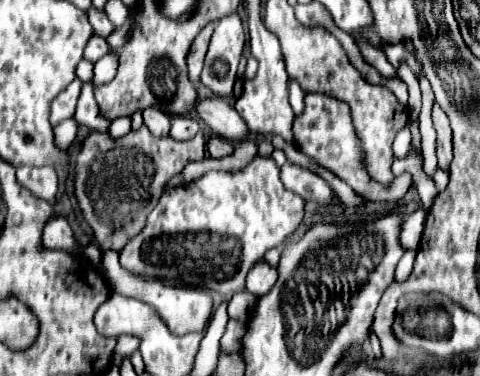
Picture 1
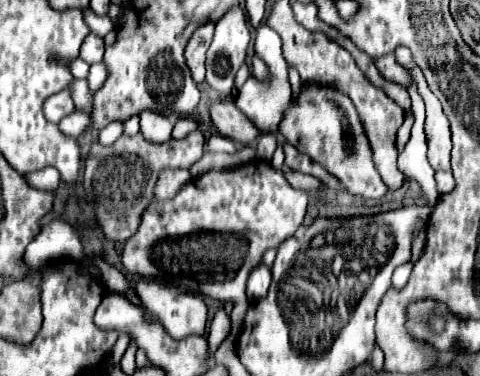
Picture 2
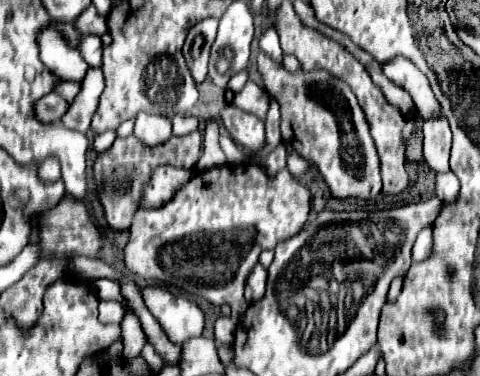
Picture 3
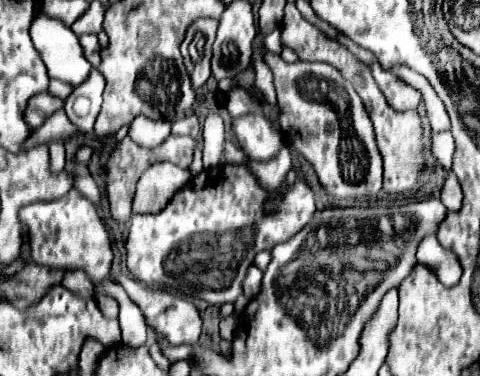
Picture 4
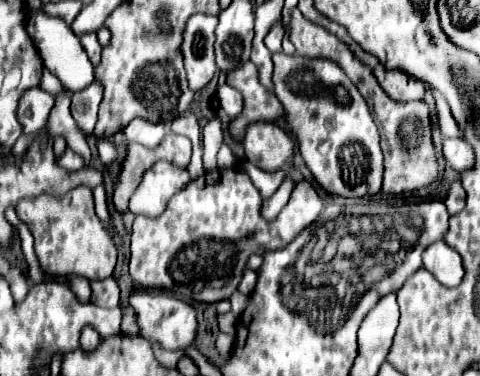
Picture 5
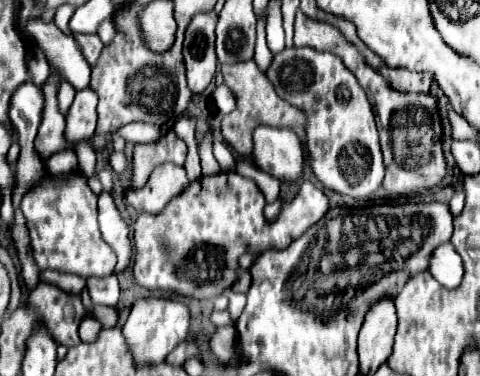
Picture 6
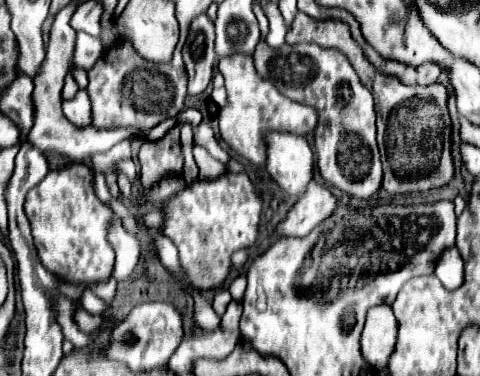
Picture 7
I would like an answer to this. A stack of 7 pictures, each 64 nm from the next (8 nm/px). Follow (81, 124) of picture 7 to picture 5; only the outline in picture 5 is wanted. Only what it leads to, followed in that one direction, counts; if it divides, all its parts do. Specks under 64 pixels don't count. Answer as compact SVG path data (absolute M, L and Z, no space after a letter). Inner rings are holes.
M96 80L88 88L72 94L72 104L70 104L72 118L76 120L78 128L86 136L90 136L94 132L100 102L102 102L102 84L96 82Z

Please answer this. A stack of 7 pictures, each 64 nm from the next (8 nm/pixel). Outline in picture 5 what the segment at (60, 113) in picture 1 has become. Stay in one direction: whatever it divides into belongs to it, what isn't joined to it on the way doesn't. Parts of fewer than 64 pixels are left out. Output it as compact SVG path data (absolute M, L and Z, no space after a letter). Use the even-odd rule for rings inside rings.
M32 88L32 92L26 92L24 100L20 100L18 108L18 120L24 124L24 134L34 134L40 130L46 120L50 110L54 108L54 96L44 92L42 88Z

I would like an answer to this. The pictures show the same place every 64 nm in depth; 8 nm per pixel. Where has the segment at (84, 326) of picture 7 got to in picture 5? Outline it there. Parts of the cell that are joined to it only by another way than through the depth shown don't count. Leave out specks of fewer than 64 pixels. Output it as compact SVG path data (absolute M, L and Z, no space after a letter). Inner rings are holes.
M84 328L80 336L80 346L84 352L94 352L100 346L100 336L94 332L94 328Z

